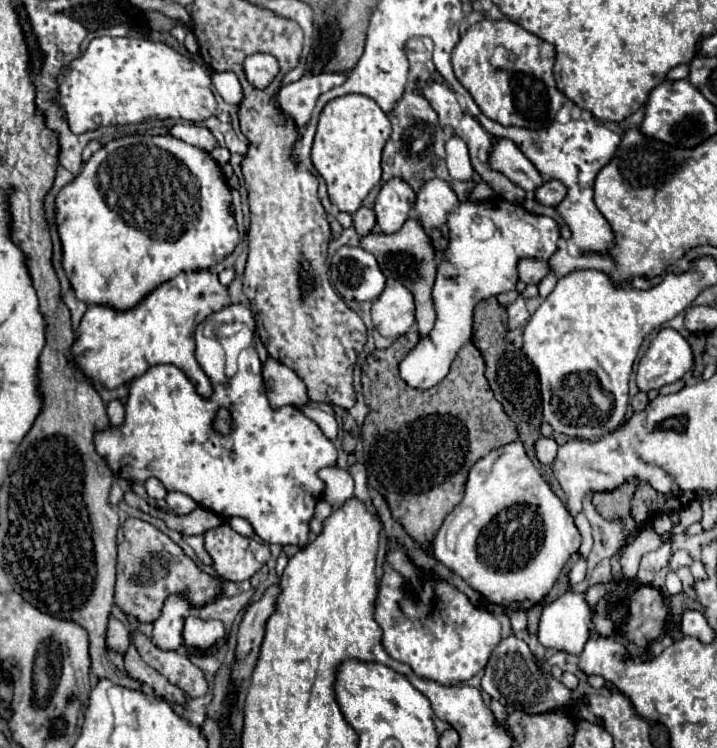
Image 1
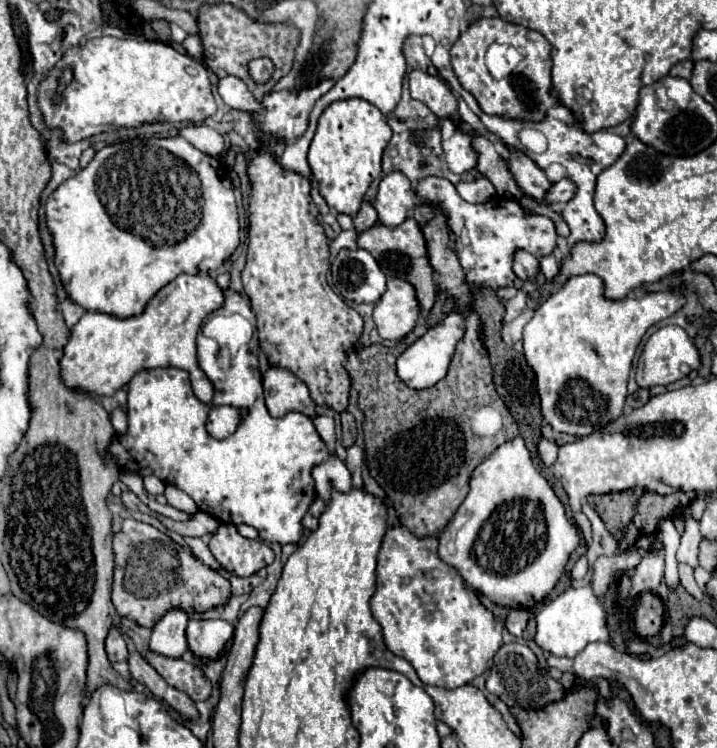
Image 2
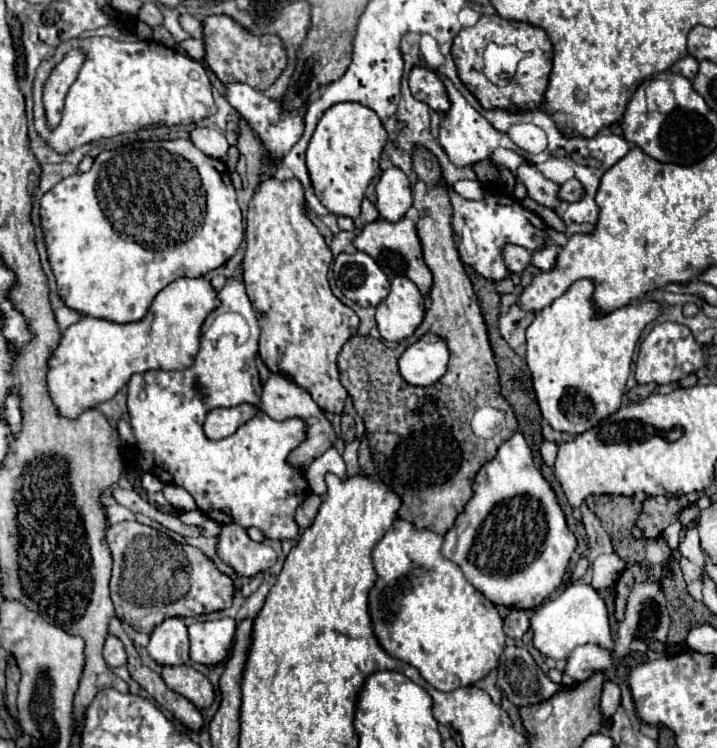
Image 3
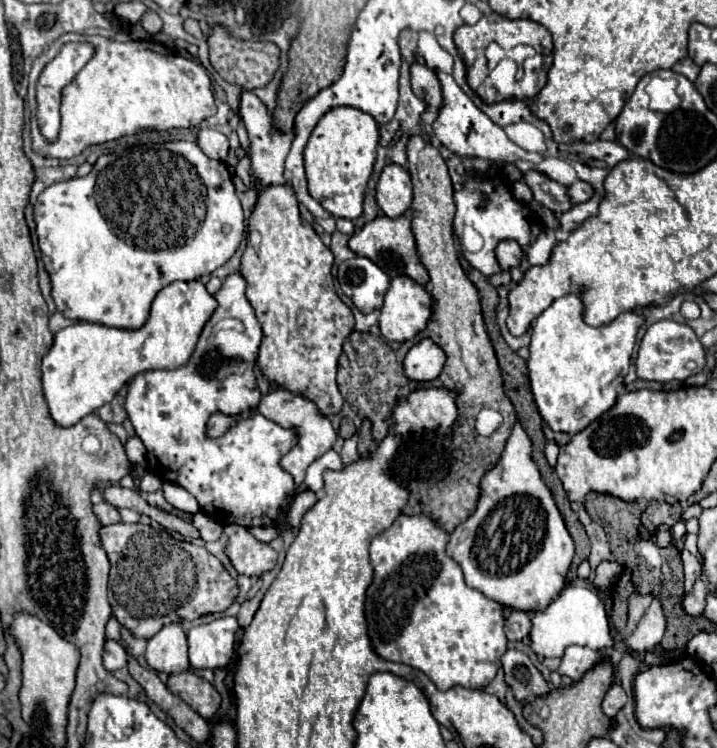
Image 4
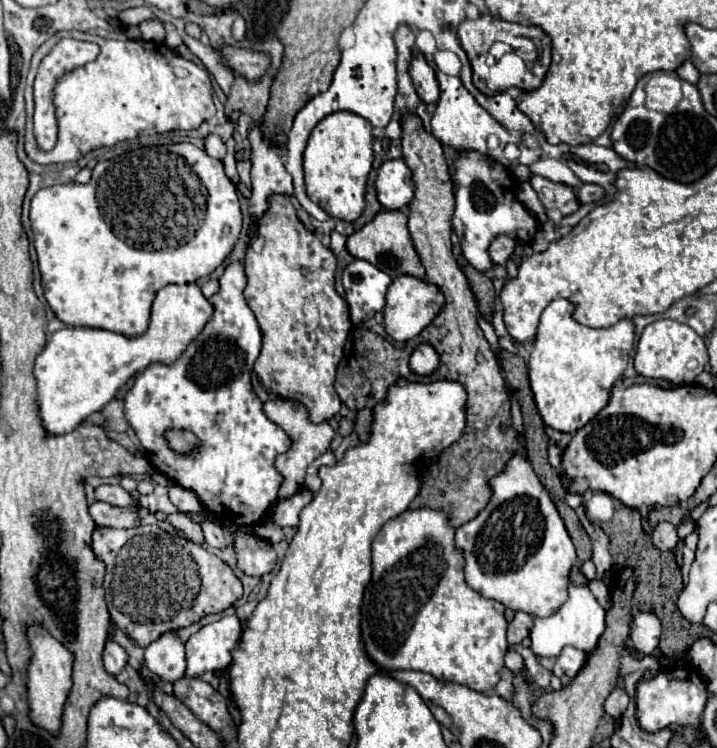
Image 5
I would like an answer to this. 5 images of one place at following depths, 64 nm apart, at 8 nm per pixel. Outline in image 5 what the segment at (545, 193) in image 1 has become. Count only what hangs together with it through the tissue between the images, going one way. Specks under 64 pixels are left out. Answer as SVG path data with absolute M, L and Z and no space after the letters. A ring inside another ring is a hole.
M580 184L576 188L576 198L582 202L582 204L588 204L588 202L598 202L600 198L604 196L604 190L596 184Z

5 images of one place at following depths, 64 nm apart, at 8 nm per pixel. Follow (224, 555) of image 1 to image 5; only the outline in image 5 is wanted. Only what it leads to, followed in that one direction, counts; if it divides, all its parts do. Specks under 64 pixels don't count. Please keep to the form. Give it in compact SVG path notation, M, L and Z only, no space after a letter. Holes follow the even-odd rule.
M234 532L234 554L238 568L248 576L262 576L276 566L274 548L250 532Z

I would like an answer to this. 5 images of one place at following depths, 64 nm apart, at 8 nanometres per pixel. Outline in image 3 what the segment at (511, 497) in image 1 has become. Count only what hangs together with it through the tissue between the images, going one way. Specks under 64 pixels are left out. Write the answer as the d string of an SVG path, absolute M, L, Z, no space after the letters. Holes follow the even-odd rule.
M516 432L506 440L498 448L496 456L480 468L472 482L472 492L472 498L444 536L442 556L458 564L464 578L490 602L522 610L540 606L560 586L576 548L576 536L566 524L554 490L534 466L532 452L522 432ZM494 508L496 522L492 514ZM478 530L480 554L474 554L472 548L478 540Z

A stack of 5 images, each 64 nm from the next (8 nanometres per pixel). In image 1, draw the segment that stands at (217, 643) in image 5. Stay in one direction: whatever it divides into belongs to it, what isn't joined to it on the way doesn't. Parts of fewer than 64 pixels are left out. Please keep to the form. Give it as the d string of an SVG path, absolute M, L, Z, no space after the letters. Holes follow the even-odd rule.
M188 616L186 624L184 624L184 630L182 630L182 636L184 636L184 644L186 646L206 650L214 642L224 638L226 630L224 630L222 622L218 622L218 620L204 622L198 616Z

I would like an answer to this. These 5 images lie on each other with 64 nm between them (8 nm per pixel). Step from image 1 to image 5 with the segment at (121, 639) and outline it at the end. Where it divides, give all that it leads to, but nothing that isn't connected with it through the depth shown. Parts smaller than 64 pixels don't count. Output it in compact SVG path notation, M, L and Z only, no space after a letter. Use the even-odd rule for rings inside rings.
M108 640L106 648L104 648L104 668L106 668L106 672L118 674L126 666L126 662L128 662L126 650L120 644Z

